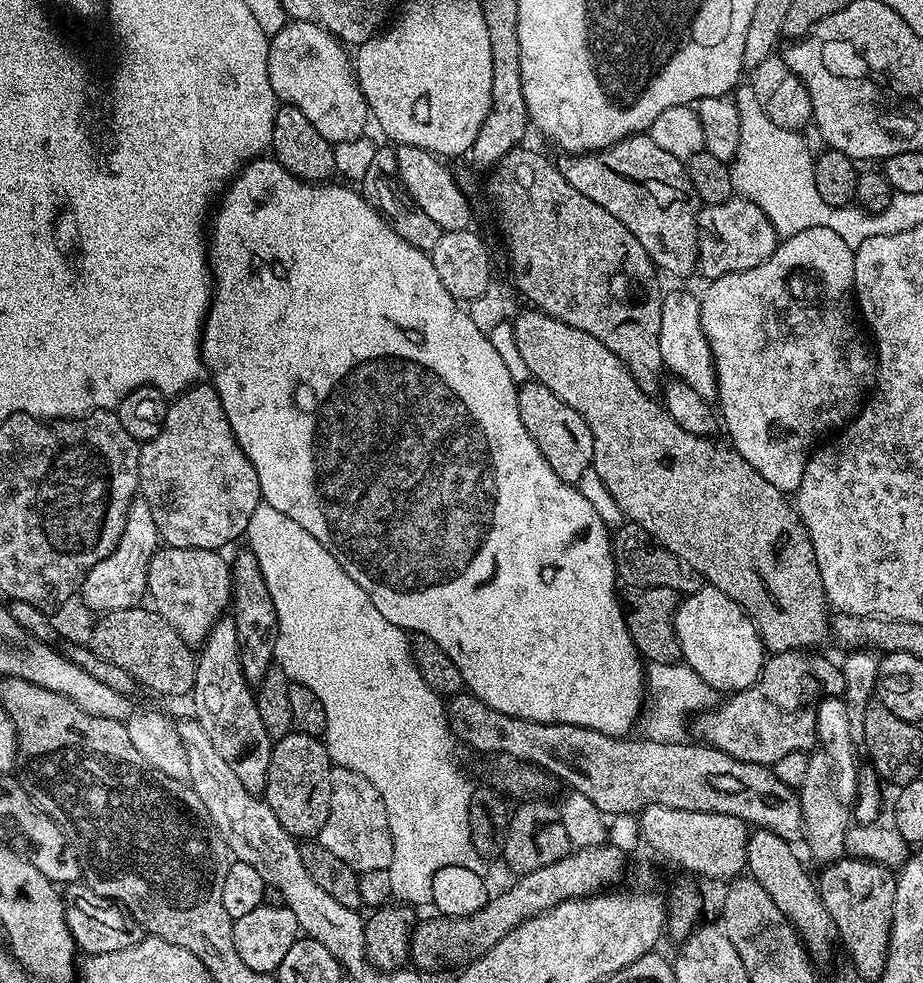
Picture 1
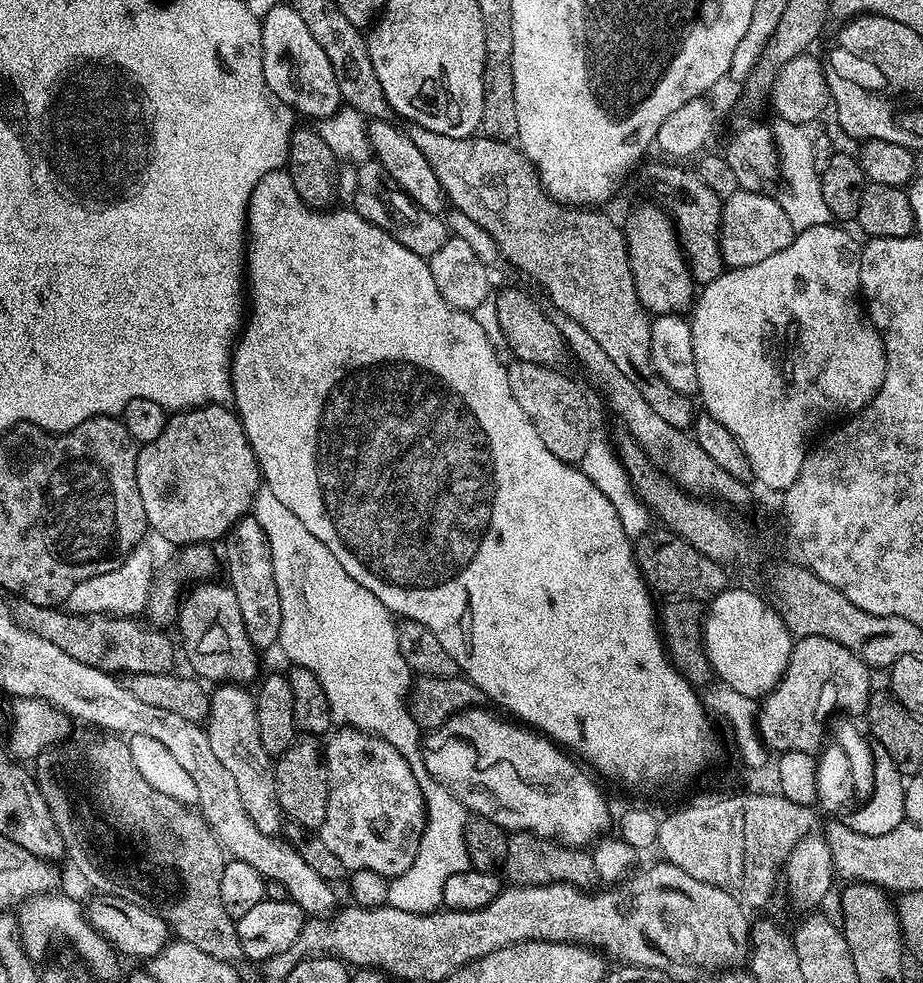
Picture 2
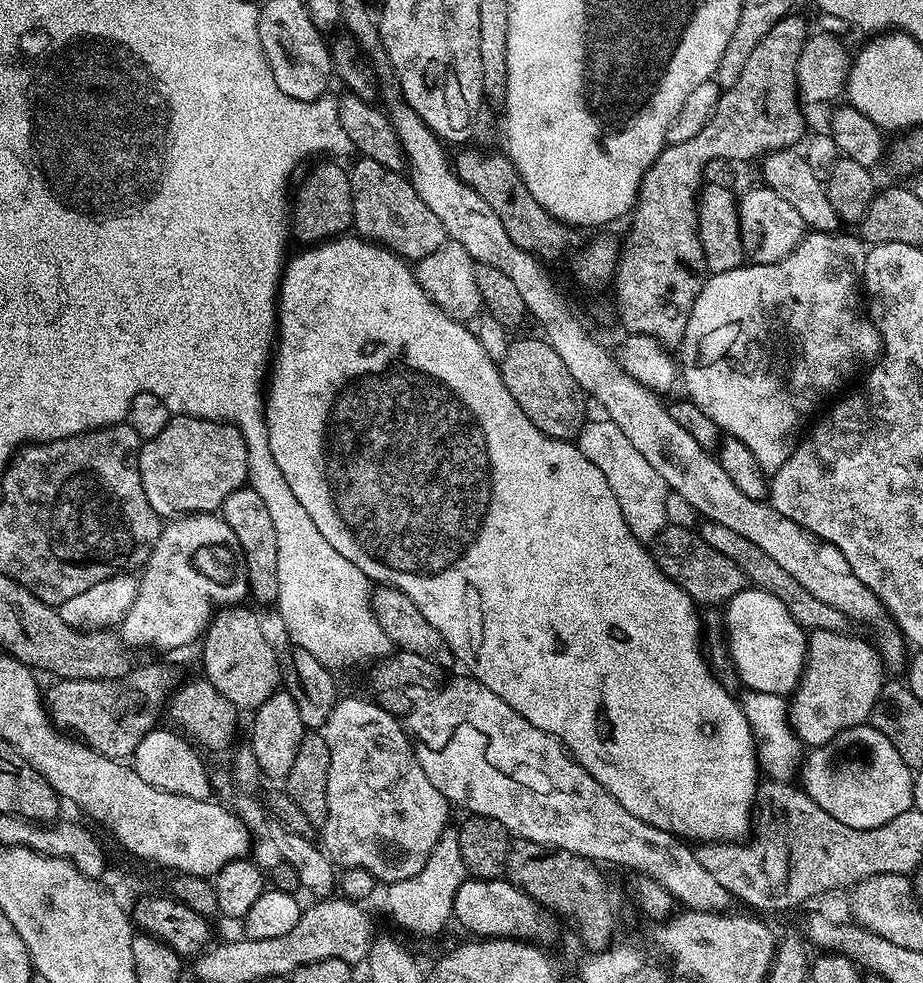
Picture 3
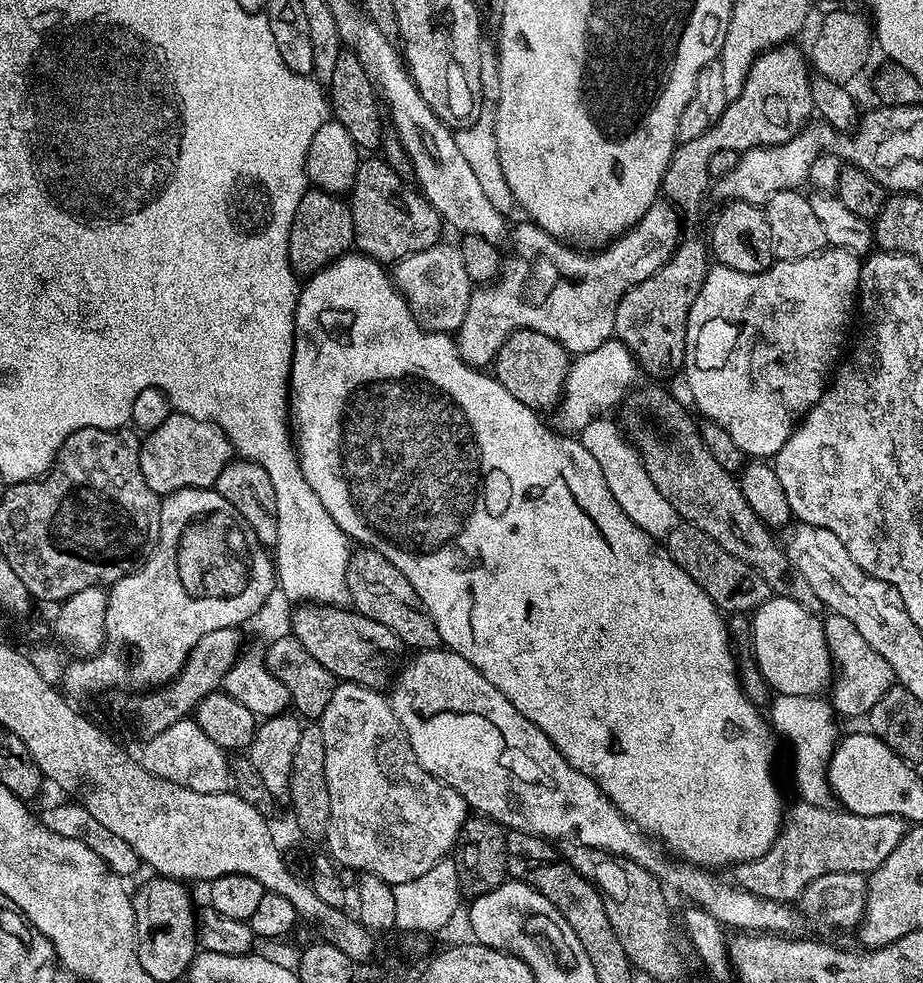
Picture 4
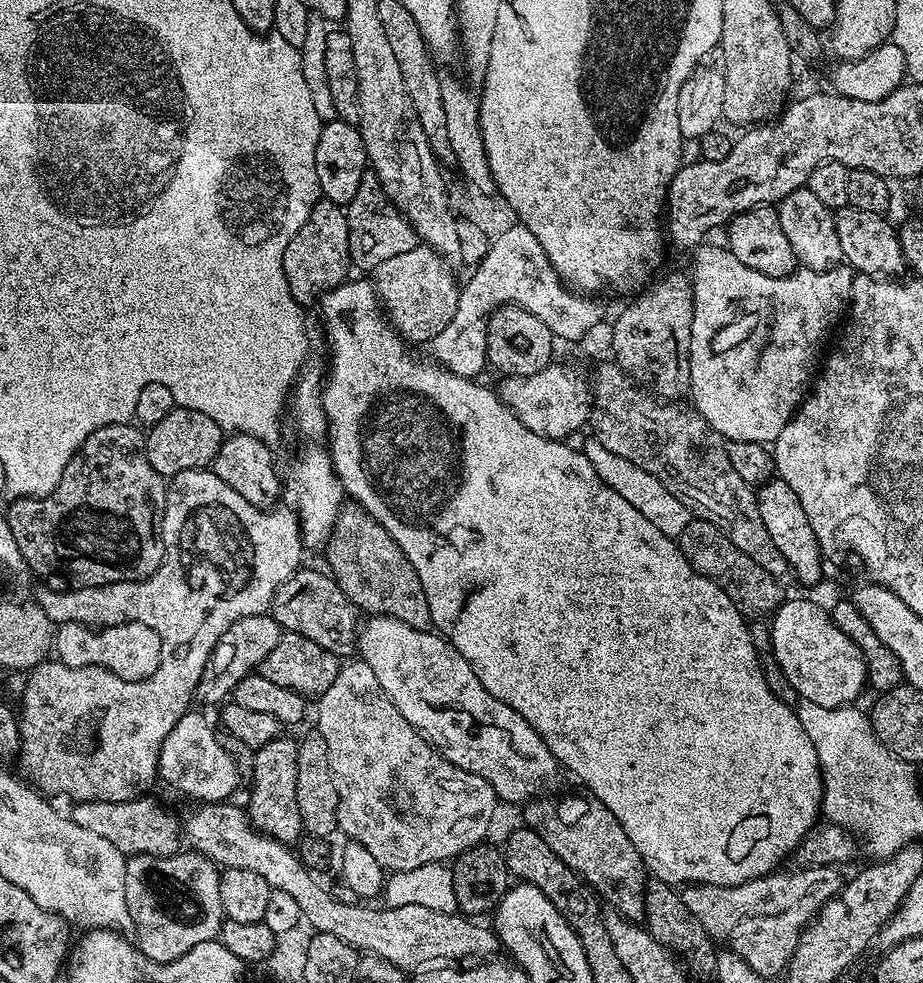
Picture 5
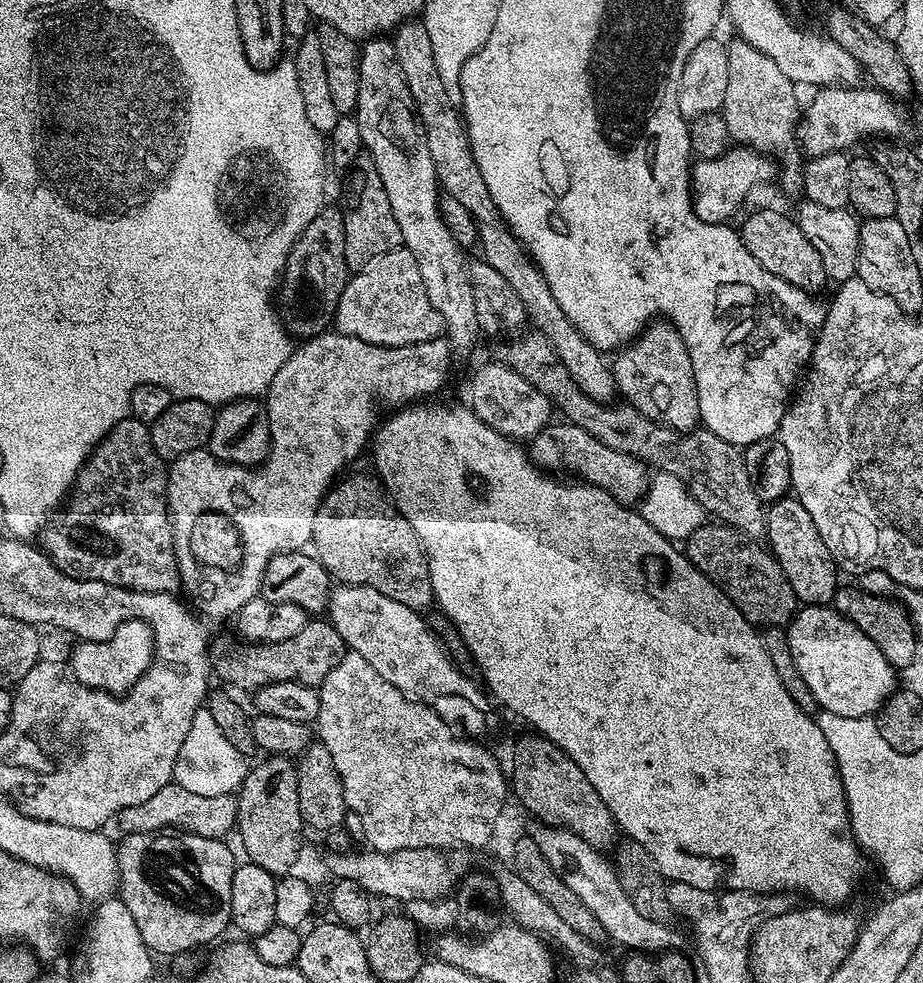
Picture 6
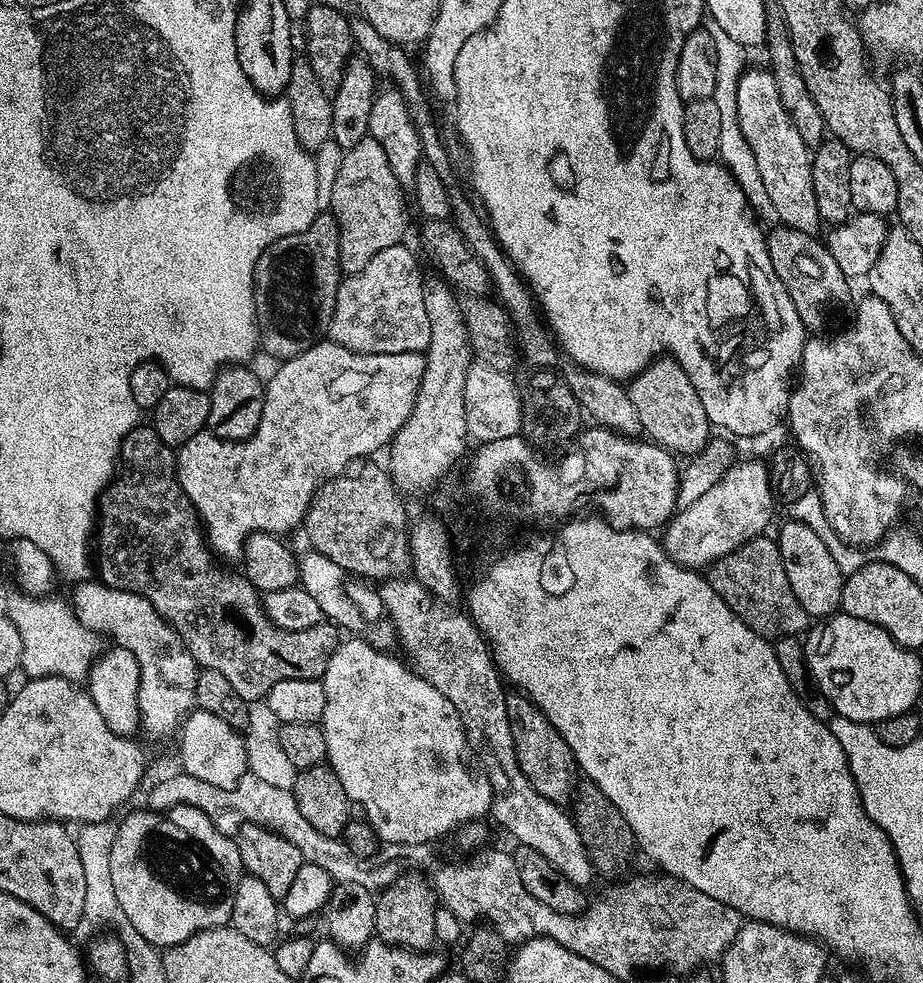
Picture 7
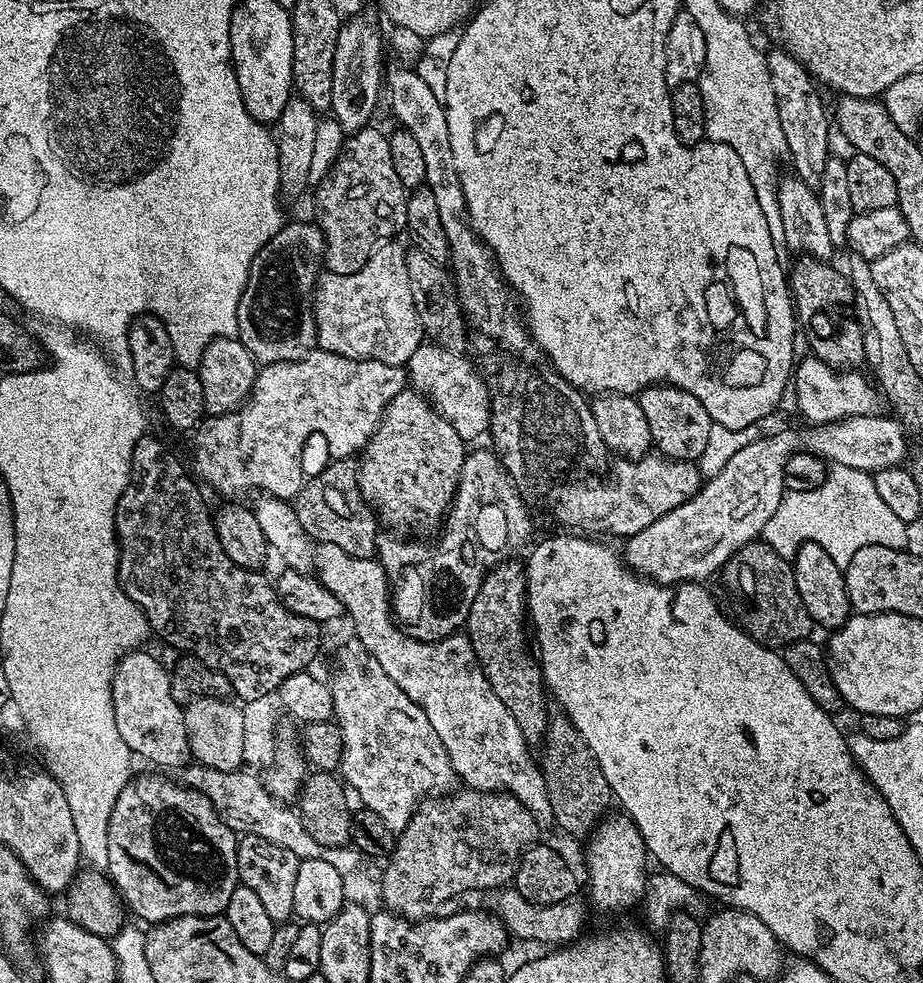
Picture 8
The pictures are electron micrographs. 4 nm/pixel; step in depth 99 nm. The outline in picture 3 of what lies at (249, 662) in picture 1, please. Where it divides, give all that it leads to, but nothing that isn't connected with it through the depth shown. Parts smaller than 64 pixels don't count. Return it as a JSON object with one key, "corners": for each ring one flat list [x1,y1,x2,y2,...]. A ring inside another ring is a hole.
{"corners":[[250,486,234,490,230,498,218,509,219,515,234,530,238,540,240,555,244,558,244,569,248,575,248,591,251,599,260,604,275,605,278,598,278,537,274,535,274,522,262,503,262,498]]}

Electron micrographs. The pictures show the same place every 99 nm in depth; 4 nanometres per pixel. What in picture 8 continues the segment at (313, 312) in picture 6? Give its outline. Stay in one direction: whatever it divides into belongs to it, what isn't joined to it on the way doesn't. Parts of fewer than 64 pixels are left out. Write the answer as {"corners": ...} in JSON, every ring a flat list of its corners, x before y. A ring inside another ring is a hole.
{"corners":[[293,220,258,250,238,302,236,336,260,366,301,360,317,347,311,303,326,253,323,230,316,222]]}

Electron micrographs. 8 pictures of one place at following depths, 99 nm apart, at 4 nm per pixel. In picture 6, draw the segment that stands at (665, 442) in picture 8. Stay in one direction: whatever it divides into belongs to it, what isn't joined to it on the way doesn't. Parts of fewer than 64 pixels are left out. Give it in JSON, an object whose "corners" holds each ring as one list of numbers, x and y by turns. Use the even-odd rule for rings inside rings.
{"corners":[[660,322,655,326,645,328,631,344,626,344,619,349,615,356,616,360,611,361,611,366,617,393,633,408,640,411,643,416,662,426,673,428,676,432,683,433,693,431,701,423,700,399,698,398,690,354,686,350,686,342,682,342,678,330,673,328,671,324]]}

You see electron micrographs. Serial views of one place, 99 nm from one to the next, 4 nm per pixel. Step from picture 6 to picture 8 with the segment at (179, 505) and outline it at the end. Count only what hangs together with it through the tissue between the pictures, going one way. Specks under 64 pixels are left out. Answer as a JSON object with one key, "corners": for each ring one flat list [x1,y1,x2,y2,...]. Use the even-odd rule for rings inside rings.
{"corners":[[313,350,305,354,301,360,294,362,278,362,277,364,265,364,257,371,256,381,252,387,252,393,249,394,247,400,240,405,238,410,233,410,222,414,221,416,205,415,204,419,196,425,194,435,196,441,192,444,192,460,196,463,194,472,197,477,205,485,209,484,216,492,221,492,224,498,232,498,235,492,248,492,251,488,260,488,261,493,277,496,280,500,291,501,300,492,300,488,306,483,306,475,304,476,304,443,311,438,315,432,321,432,324,440,328,443,328,448,336,458,352,458,363,449,364,445,372,439,372,435,376,433,377,426,384,416,384,411,388,408,388,403,393,400,396,395,406,388,406,372,403,367,395,364,387,364,386,362,378,362,377,360,351,360,350,358,342,358,338,354,330,354,323,350]]}

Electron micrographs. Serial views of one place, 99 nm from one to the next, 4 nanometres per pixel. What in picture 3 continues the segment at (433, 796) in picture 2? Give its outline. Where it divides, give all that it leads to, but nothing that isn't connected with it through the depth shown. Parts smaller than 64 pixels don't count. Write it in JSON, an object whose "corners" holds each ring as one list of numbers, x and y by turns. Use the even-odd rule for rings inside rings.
{"corners":[[445,831,430,858,426,858,426,866,422,866,414,878,394,880,387,885,388,912,393,922,416,936,438,935,447,926,448,920,450,924,453,919,454,894,458,894,458,886,462,886,464,879,466,873,456,832]]}

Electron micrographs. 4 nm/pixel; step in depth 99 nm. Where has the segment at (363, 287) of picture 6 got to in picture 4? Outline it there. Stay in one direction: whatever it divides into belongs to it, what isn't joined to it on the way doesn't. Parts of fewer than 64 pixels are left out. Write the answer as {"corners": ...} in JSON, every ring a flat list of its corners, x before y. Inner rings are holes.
{"corners":[[441,242,430,246,430,250,418,250,397,260,390,275,396,291,404,295,404,301,408,303,408,308,420,327,429,332,449,334,455,334,459,330,462,318,466,318,466,306,470,306,474,285,470,274,466,274,466,265,462,262,462,254,455,243]]}

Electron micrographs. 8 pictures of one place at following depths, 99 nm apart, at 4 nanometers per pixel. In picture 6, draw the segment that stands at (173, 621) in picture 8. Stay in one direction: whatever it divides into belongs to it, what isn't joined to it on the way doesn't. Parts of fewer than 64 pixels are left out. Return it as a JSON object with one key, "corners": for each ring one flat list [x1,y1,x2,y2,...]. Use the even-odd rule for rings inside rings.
{"corners":[[129,418,118,421,112,427,112,431,93,448,88,459,85,460,83,466,80,468,80,473,77,474,76,480,71,486,70,495,66,500,67,508,68,512,61,511,42,532,42,541,44,540,44,544,42,543,43,551,47,553,49,559,55,562,58,570,62,570,67,576,73,576,79,580,102,582,107,587,128,588,131,592,169,591,170,585,168,585,168,580,175,581,178,573,176,571,176,551,172,548,172,529,168,515,168,468,164,459,154,450,152,429,149,425,142,423,140,420],[324,618,313,619,304,627,302,634,294,634,294,638,286,638,286,642,252,646,247,650,249,652,239,652,232,648,225,656,220,656,217,660,215,657,215,675,217,672,226,683,249,690,278,682,318,686,326,678,326,674,330,674,330,670,334,670,334,666,342,662,346,651,342,634,338,634,332,623]]}

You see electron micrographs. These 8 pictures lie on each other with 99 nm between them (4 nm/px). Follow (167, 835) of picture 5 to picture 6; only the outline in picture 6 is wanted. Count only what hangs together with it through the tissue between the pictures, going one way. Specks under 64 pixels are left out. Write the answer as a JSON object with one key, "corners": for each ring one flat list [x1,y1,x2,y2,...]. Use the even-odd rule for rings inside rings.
{"corners":[[170,783,154,798,142,802,142,806,134,806,122,810,118,817,118,823,125,829,125,833,155,832,163,833,165,830,176,830,181,824,185,833,201,836,207,840,224,840,228,831,236,828,236,803,237,797,215,796,214,798,202,798,202,794,190,794,190,790,182,790,182,786]]}

